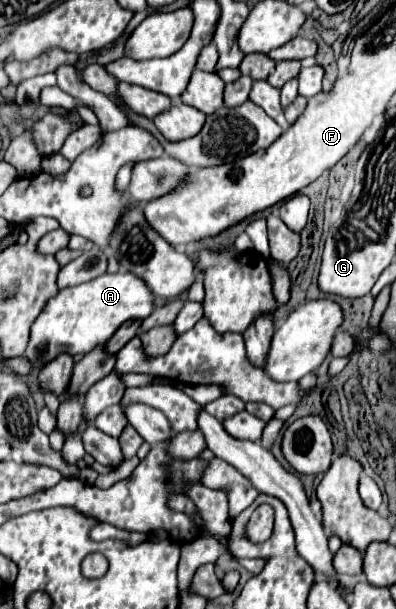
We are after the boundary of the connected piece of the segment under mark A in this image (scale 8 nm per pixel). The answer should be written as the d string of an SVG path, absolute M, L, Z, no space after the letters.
M129 272L103 274L91 282L59 290L59 294L43 306L41 314L31 326L31 336L25 350L25 358L31 364L31 374L37 376L41 368L59 354L87 354L93 350L93 346L107 342L125 320L143 320L149 316L153 310L151 302L153 294L149 288L145 288L145 282L137 280L137 276Z

